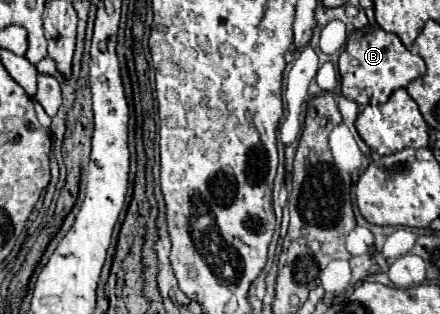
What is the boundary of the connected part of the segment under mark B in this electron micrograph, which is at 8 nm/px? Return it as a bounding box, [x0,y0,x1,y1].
[338,27,424,105]

